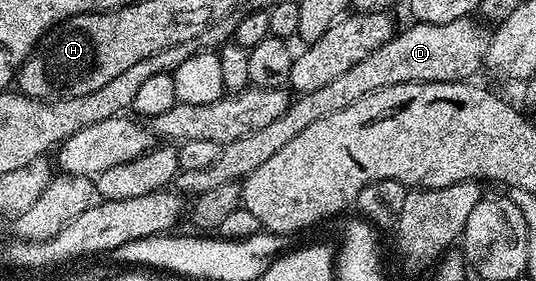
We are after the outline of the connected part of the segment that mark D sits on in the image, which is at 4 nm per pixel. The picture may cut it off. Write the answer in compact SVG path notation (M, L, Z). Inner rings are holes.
M474 19L443 22L442 25L412 22L405 32L397 31L392 39L378 46L378 50L354 62L354 66L350 66L346 74L338 74L334 82L326 82L326 86L318 90L297 95L283 112L282 118L274 118L274 122L262 126L262 130L254 130L254 134L246 134L223 145L218 162L214 162L214 166L206 166L206 170L181 172L174 181L175 187L184 194L199 194L206 190L214 190L223 184L243 181L251 172L258 170L262 162L268 161L273 154L278 154L278 150L282 150L282 146L286 146L290 138L306 130L306 126L318 122L318 118L329 116L338 110L346 110L346 106L379 88L423 80L450 82L475 77L472 75L479 70L480 64L482 68L485 63L490 32Z

